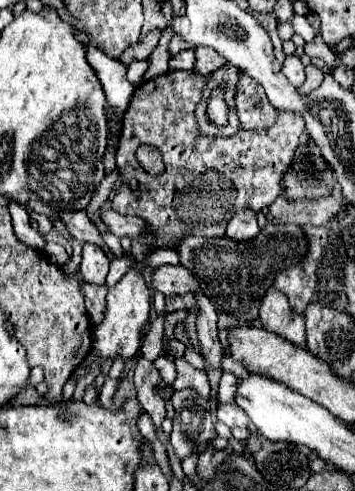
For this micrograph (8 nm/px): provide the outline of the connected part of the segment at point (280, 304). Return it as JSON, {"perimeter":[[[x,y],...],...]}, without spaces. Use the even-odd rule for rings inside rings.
{"perimeter":[[[270,287],[260,303],[260,321],[264,329],[304,347],[304,317],[290,307],[288,297],[276,287]]]}

